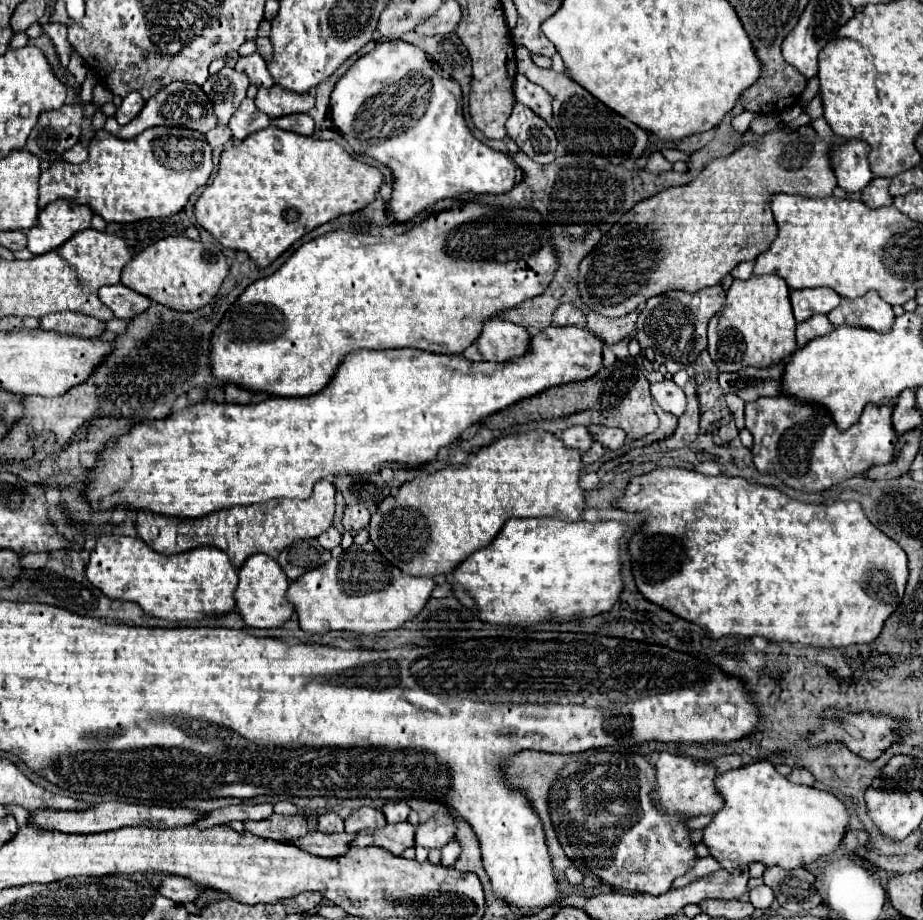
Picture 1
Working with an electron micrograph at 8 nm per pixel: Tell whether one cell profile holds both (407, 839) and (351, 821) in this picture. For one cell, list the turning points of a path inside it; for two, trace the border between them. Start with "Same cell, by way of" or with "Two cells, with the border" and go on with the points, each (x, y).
Two cells, with the border (354, 834), (359, 833), (359, 831), (363, 831), (363, 829), (383, 828), (387, 823)

